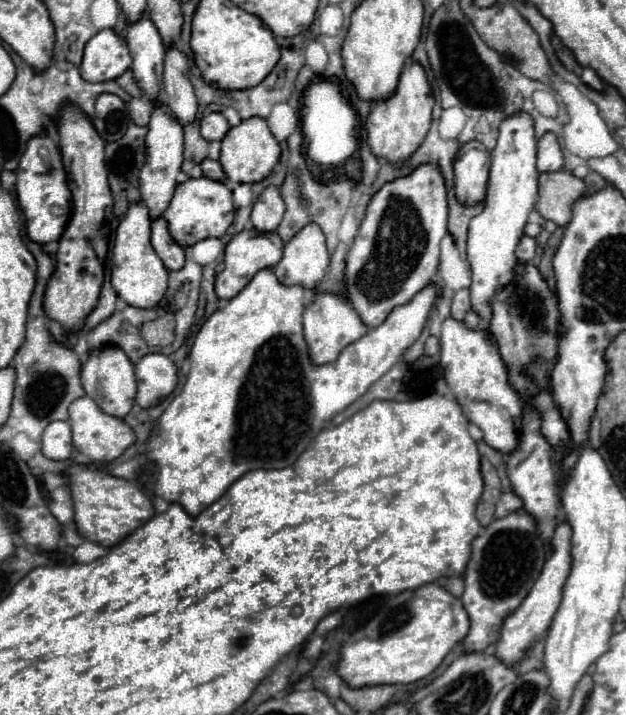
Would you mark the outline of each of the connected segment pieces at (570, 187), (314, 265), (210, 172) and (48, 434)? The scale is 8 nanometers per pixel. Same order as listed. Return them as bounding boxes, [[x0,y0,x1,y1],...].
[[536,170,586,226],[272,224,330,290],[200,158,224,182],[42,422,72,460]]

